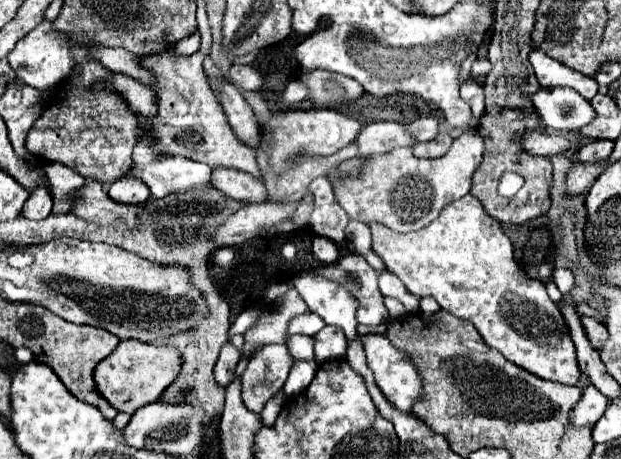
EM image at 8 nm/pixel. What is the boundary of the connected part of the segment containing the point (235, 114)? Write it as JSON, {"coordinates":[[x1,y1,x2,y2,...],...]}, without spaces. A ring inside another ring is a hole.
{"coordinates":[[226,79,220,83,220,97,222,97,222,107,228,117,228,123,238,137,240,143,248,147,256,147,260,141,260,125,258,117,254,115,252,107,246,103,246,99,240,95,240,91,230,85]]}

